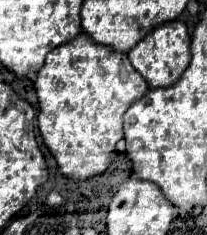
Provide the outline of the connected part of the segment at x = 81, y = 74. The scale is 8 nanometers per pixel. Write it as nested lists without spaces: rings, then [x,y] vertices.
[[[87,32],[53,48],[37,72],[39,132],[55,156],[59,170],[75,180],[85,180],[107,170],[117,142],[123,138],[125,110],[149,90],[149,84],[133,70],[127,54],[103,44],[93,44]]]

